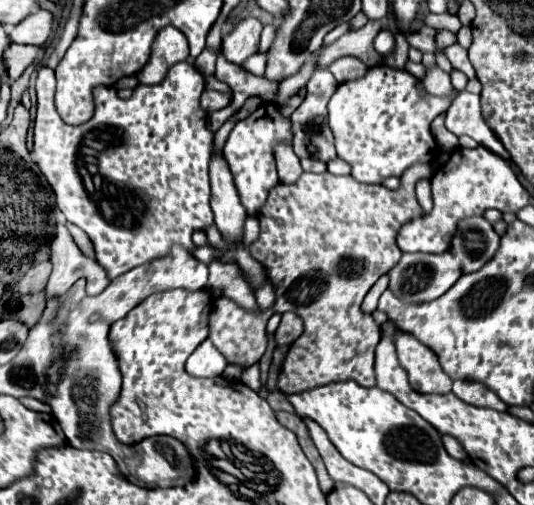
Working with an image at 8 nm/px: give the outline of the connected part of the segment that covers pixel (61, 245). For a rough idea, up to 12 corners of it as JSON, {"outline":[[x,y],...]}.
{"outline":[[58,223],[46,285],[52,299],[82,277],[91,296],[110,283],[97,261],[80,253],[68,229]]}

